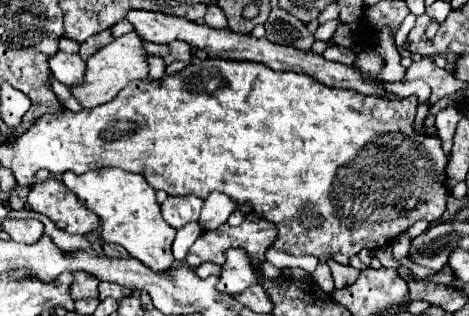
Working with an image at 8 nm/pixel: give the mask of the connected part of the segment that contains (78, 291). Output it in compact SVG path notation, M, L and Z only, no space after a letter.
M86 271L74 273L74 283L70 287L72 299L90 299L90 297L98 299L98 283L100 281L94 279L94 275L86 275Z

